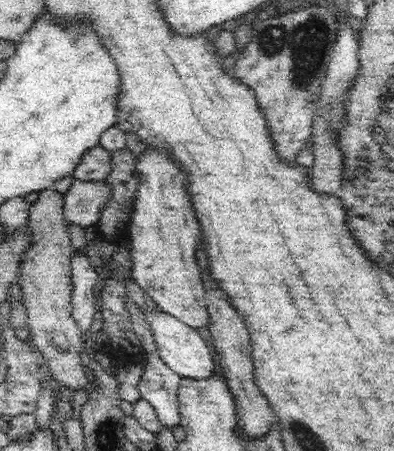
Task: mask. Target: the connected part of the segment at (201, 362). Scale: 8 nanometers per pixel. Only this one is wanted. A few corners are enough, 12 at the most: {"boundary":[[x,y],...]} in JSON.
{"boundary":[[160,309],[145,319],[162,361],[182,377],[218,369],[195,328]]}

